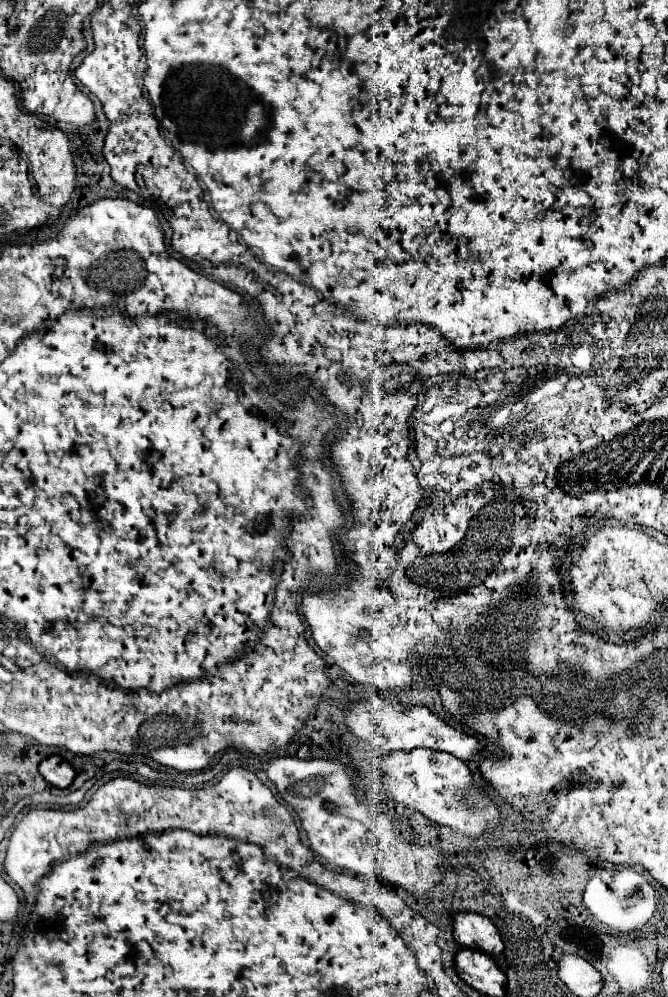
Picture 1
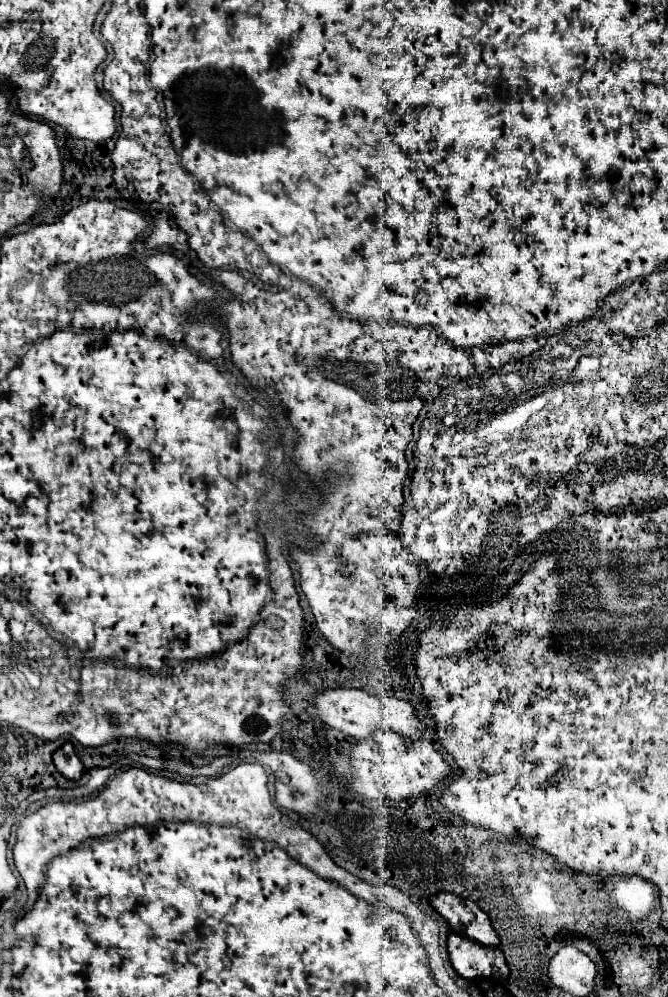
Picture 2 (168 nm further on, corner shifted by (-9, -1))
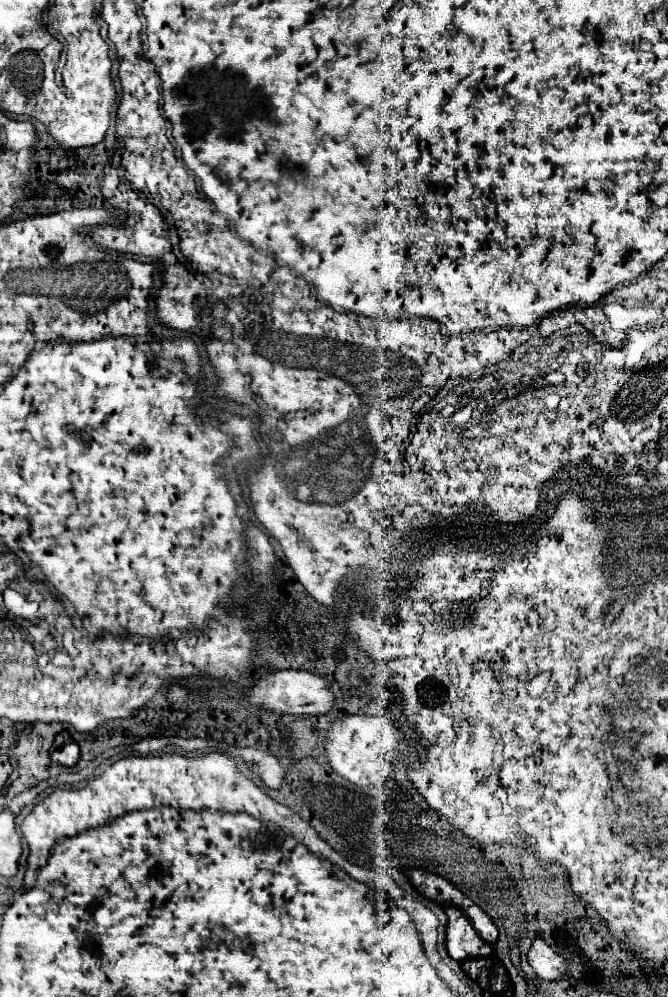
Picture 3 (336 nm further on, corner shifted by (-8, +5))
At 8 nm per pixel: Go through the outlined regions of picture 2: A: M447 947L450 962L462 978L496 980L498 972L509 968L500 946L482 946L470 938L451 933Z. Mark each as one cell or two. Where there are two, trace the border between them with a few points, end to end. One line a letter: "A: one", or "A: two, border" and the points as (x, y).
A: one

